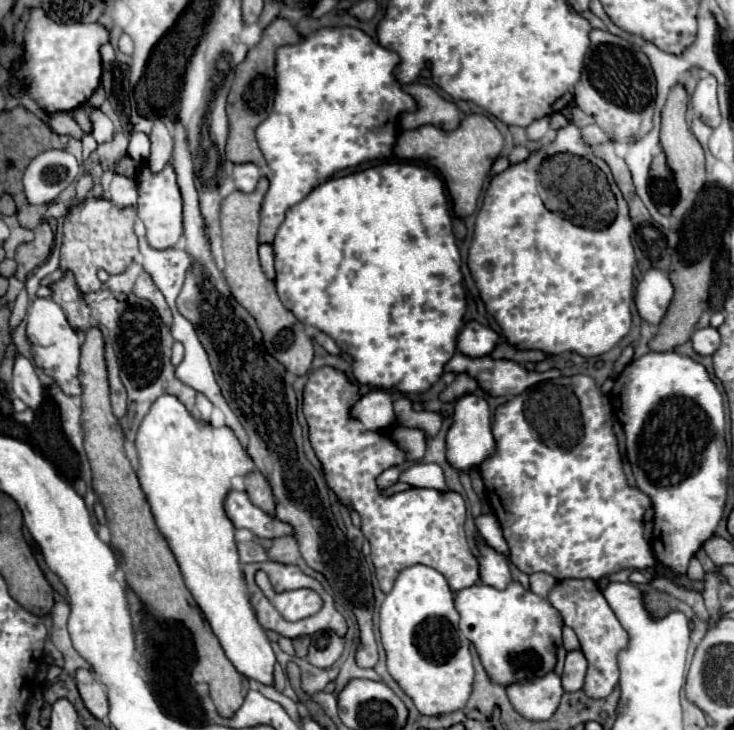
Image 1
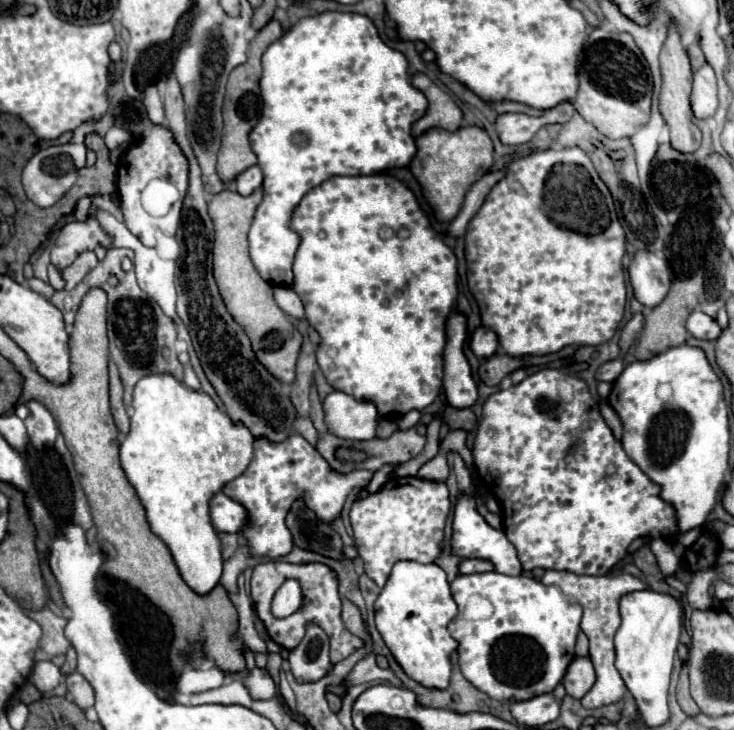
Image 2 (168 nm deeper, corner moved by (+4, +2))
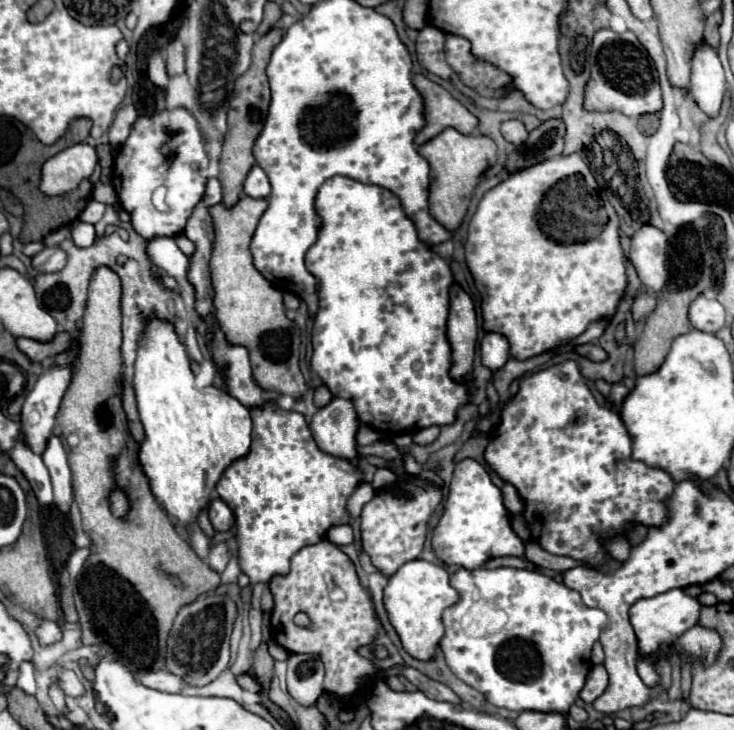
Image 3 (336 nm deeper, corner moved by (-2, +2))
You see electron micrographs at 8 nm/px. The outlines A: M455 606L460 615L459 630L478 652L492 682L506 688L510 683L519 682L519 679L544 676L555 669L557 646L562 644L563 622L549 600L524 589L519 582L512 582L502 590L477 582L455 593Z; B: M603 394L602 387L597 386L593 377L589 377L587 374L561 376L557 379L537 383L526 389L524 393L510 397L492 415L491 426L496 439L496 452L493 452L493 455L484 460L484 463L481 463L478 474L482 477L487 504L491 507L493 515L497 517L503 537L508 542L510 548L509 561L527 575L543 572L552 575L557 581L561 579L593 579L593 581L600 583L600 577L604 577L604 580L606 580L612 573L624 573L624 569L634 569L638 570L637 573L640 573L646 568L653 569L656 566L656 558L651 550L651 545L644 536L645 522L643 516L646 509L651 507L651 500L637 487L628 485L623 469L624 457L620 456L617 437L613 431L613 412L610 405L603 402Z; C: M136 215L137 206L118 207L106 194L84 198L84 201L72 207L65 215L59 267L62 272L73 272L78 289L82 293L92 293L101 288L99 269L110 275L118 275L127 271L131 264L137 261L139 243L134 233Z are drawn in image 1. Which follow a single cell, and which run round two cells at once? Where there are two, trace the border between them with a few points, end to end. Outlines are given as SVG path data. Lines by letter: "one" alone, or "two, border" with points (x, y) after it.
A: one
B: one
C: one

